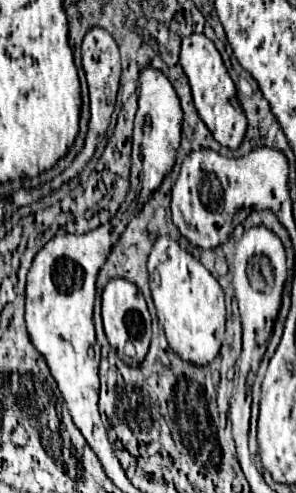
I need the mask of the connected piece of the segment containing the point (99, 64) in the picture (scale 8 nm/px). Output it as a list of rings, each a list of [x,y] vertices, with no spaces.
[[[92,27],[82,43],[82,65],[86,71],[86,79],[88,79],[88,89],[90,89],[90,109],[92,109],[92,119],[90,119],[90,127],[88,127],[88,135],[86,135],[86,143],[84,149],[80,151],[80,155],[74,159],[72,167],[68,167],[60,179],[70,181],[72,177],[76,177],[86,163],[92,159],[94,149],[100,141],[102,135],[106,135],[106,129],[110,125],[110,117],[114,113],[114,105],[116,105],[116,91],[118,91],[118,81],[120,81],[120,53],[118,53],[118,45],[112,39],[112,35],[102,29],[102,27]]]

